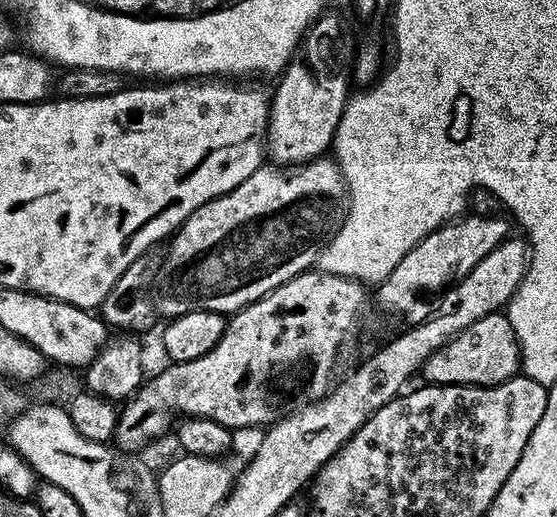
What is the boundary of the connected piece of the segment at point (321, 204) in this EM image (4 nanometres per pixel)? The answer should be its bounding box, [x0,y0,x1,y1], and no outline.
[150,158,348,318]

